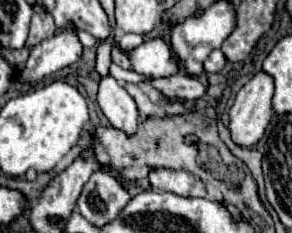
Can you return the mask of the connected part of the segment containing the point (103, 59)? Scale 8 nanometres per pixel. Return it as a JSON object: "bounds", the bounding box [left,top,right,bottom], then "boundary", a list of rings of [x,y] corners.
{"bounds":[96,39,114,77],"boundary":[[[104,39],[98,43],[98,49],[96,49],[96,71],[104,77],[108,75],[108,67],[110,67],[110,51],[114,47],[114,41],[112,39]]]}

